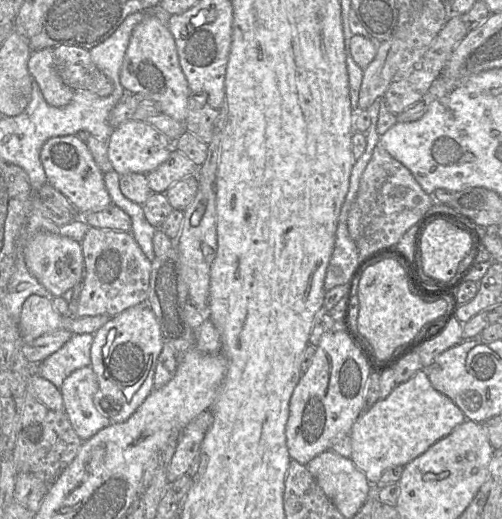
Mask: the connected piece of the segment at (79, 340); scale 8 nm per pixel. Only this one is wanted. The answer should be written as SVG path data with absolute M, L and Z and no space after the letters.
M74 334L59 350L39 364L39 375L53 383L59 390L63 381L75 370L91 365L91 346L94 334Z

